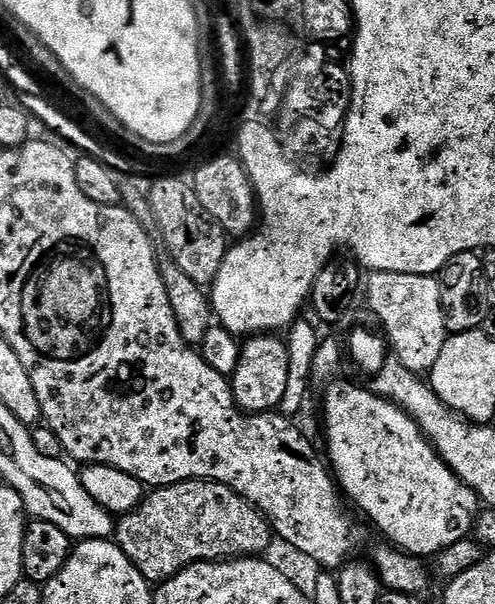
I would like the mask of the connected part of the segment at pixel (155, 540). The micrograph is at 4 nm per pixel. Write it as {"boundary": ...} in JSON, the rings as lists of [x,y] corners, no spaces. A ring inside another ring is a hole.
{"boundary":[[[205,480],[177,482],[171,486],[151,489],[135,510],[121,515],[116,522],[118,547],[152,584],[166,582],[172,575],[179,574],[194,562],[217,562],[265,555],[265,550],[270,546],[270,538],[272,539],[270,523],[252,503],[224,484]]]}

